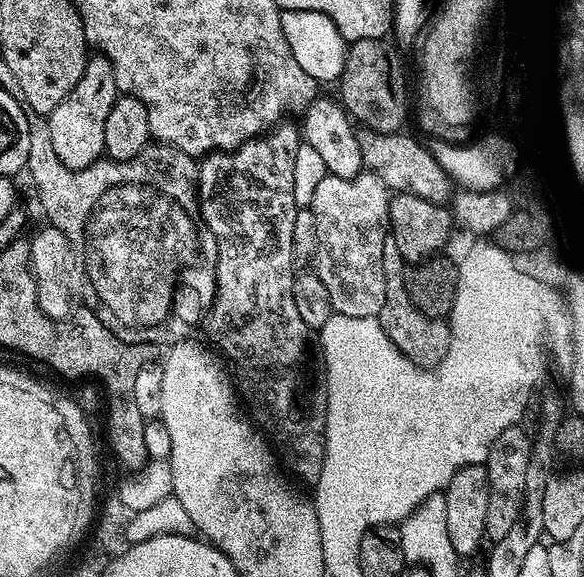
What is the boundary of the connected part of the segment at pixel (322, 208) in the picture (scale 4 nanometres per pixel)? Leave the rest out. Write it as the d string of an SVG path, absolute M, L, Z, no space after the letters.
M368 171L351 179L327 175L315 187L315 195L311 195L307 211L313 216L315 268L323 287L327 287L334 313L380 318L383 299L387 299L383 247L390 196L390 189Z

